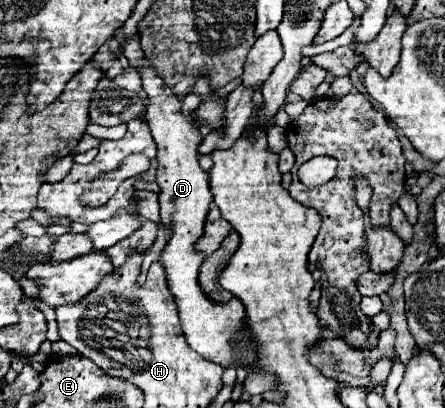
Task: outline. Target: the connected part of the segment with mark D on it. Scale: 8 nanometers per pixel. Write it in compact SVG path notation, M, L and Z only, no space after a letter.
M143 58L143 62L137 66L137 72L143 82L143 90L149 98L149 106L145 112L145 122L151 128L153 140L157 142L157 184L161 188L159 204L161 204L161 220L165 224L173 226L173 236L169 244L163 250L163 266L167 274L169 290L175 296L181 326L187 338L187 344L207 360L227 368L237 364L253 364L257 354L253 348L253 342L249 340L249 332L243 324L243 304L241 302L227 302L227 304L213 304L203 292L197 282L199 266L203 262L203 254L195 250L197 240L203 234L205 216L209 212L209 204L213 202L207 172L199 166L197 160L197 146L201 144L199 134L199 122L195 116L185 116L181 110L181 100L175 96L175 92L165 86L161 76L151 70L151 60Z

